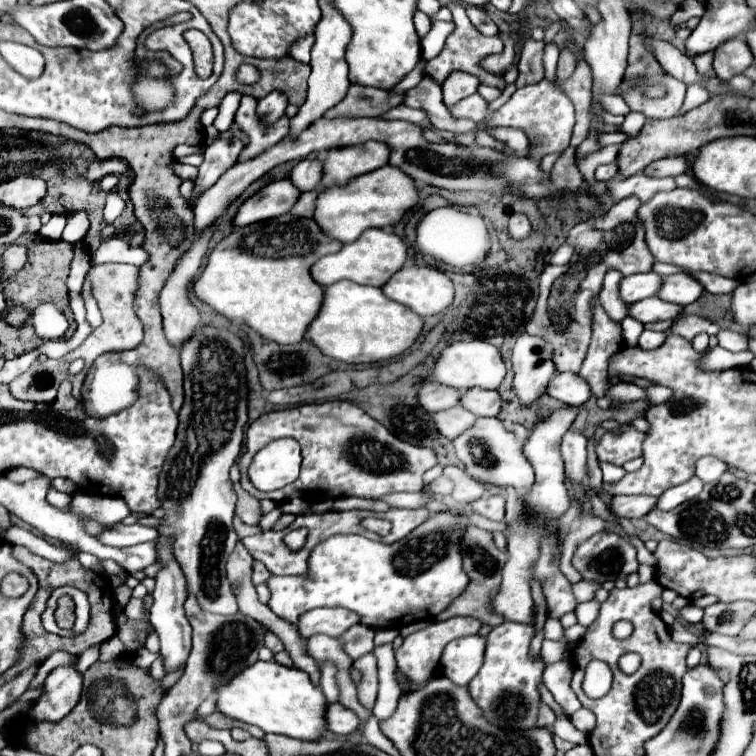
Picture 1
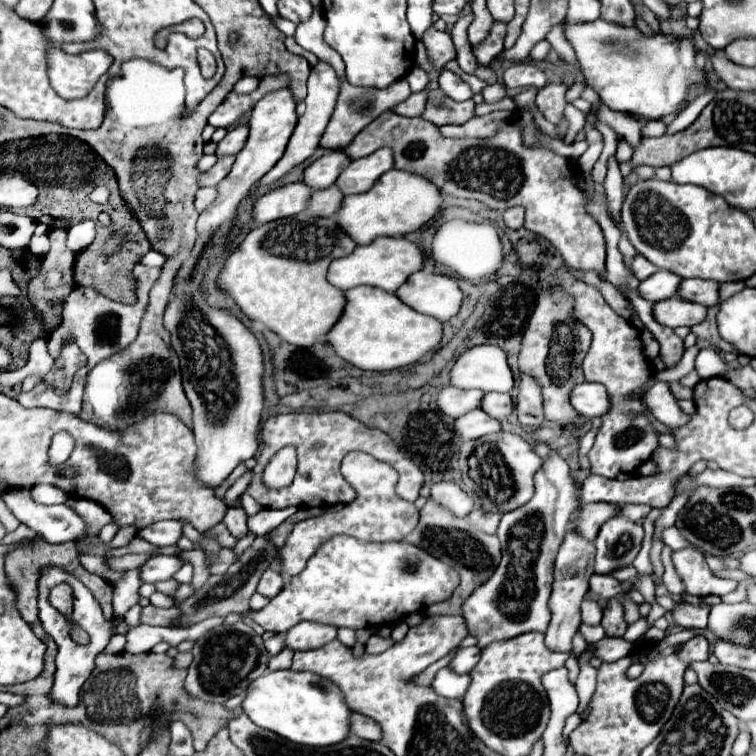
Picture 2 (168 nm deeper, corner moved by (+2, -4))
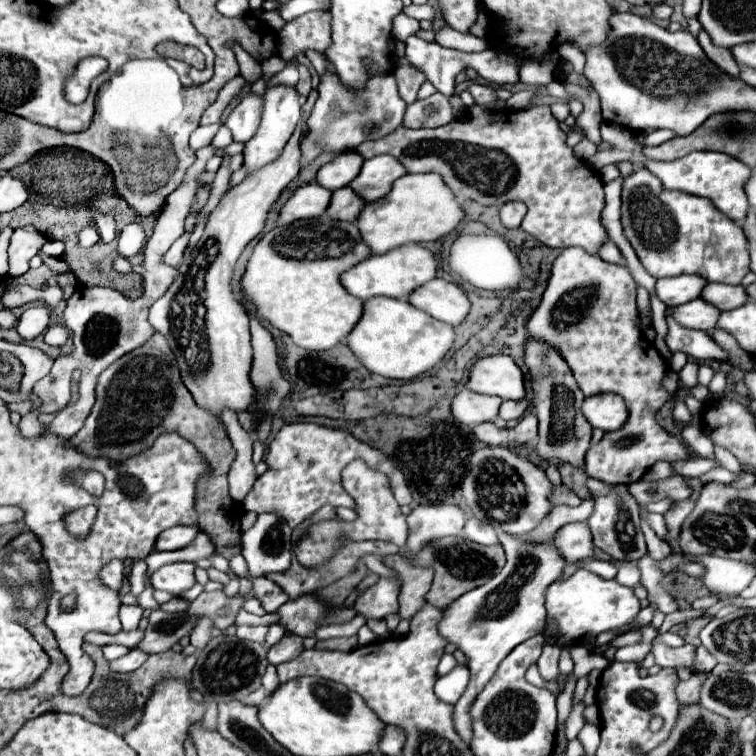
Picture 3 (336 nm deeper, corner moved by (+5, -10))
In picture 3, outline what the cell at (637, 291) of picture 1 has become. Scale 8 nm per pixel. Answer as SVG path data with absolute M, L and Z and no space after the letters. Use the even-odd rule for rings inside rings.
M679 275L679 277L663 277L655 283L655 295L667 305L675 307L699 297L703 285L707 281L697 275Z

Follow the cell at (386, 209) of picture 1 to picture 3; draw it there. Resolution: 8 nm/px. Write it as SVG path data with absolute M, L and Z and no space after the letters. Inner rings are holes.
M419 173L403 175L393 183L387 197L373 203L365 203L355 225L361 233L361 239L369 245L371 253L379 255L405 243L435 241L451 233L461 219L463 209L451 189L443 183L443 179L437 173Z

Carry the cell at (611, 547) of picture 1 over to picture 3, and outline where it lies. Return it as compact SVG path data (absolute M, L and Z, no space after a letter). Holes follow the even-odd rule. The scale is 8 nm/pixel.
M589 479L587 487L595 497L595 511L587 521L593 533L593 543L597 549L607 553L617 561L637 561L647 553L645 537L639 525L639 505L629 495L625 485L607 485L597 479Z

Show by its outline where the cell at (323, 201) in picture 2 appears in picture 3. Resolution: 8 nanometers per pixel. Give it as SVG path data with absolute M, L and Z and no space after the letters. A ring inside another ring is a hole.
M341 187L333 191L325 215L331 219L339 219L339 221L355 221L363 205L365 201L359 199L359 195L351 191L351 187Z

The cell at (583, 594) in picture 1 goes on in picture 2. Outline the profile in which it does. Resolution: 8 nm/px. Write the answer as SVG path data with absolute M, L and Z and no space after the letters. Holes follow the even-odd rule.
M592 575L592 577L590 577L590 589L592 589L594 593L606 597L606 599L612 599L612 597L624 593L622 583L620 583L618 579L614 579L612 575L606 575L606 577L602 577L602 575Z

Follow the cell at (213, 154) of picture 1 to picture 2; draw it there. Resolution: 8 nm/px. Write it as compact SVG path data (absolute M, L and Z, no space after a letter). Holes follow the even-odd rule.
M246 123L236 125L236 127L230 129L228 135L218 143L218 151L216 151L216 155L218 155L218 157L228 155L228 153L236 155L236 153L244 147L246 137L248 137L248 125L246 125Z

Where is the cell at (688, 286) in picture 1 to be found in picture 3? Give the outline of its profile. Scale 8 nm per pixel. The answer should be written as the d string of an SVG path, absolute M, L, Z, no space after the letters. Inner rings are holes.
M707 283L701 291L701 299L719 311L729 311L743 305L749 297L743 285L721 285L721 283Z

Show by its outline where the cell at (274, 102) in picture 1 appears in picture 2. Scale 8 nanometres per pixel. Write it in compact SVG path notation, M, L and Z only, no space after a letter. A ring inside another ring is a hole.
M280 89L280 91L274 91L274 93L268 93L266 97L262 97L252 113L250 113L250 135L248 135L248 141L244 145L244 149L236 155L236 161L232 165L232 171L228 173L228 177L218 185L218 199L200 215L198 219L198 241L196 241L196 247L192 251L192 257L184 263L184 267L180 269L176 281L180 281L182 277L190 277L196 261L200 259L202 251L204 251L204 245L206 241L226 223L230 221L234 215L236 215L236 209L238 209L238 203L250 193L250 189L256 185L256 181L260 181L276 163L278 159L284 155L284 149L288 145L288 139L296 127L296 121L298 121L298 115L296 115L296 101L294 101L294 95L290 95L288 89Z

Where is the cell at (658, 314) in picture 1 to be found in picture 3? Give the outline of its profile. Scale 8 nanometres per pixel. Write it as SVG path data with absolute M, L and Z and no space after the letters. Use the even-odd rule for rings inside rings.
M695 299L691 303L671 307L669 317L687 329L713 331L717 317L719 317L719 309L709 307L709 303L705 303L703 299Z

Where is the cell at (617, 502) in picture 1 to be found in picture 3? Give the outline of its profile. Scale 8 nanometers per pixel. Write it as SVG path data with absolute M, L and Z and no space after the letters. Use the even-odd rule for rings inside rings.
M571 523L561 527L553 543L557 545L559 553L563 553L565 561L581 561L593 557L593 537L587 523Z

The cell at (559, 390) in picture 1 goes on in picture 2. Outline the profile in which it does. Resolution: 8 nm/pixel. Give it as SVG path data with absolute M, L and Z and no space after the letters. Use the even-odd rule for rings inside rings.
M582 383L572 389L570 403L574 409L578 409L580 415L592 419L602 417L610 409L610 397L606 393L606 387L600 383Z

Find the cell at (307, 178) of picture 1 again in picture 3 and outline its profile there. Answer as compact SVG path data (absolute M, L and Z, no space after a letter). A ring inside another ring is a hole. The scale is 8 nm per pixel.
M345 151L317 171L317 183L329 191L349 185L361 169L363 157L357 151Z

